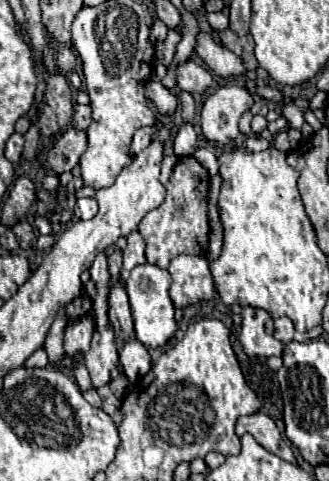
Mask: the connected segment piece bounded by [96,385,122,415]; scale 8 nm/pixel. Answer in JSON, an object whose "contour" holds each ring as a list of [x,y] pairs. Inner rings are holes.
{"contour":[[[104,385],[102,389],[96,389],[96,391],[98,391],[100,399],[102,399],[104,411],[106,411],[108,415],[114,415],[114,411],[118,411],[121,407],[121,401],[115,397],[112,391],[110,391],[110,387],[108,387],[108,385]]]}

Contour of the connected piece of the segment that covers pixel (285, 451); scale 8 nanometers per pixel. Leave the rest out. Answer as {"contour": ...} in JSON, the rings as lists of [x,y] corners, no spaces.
{"contour":[[[256,411],[252,415],[246,415],[246,417],[240,417],[236,421],[236,433],[238,437],[242,437],[246,433],[254,435],[254,439],[264,447],[268,449],[270,453],[290,461],[290,463],[296,463],[294,459],[294,453],[292,453],[292,447],[288,445],[286,439],[282,439],[276,423],[262,411]]]}

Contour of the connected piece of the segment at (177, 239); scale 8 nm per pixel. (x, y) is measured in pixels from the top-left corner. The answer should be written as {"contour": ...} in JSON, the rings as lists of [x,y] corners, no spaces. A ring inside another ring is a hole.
{"contour":[[[182,157],[166,185],[166,199],[160,207],[150,211],[138,231],[146,241],[146,259],[152,265],[158,265],[160,269],[166,269],[170,261],[178,255],[206,255],[208,253],[208,187],[210,177],[208,171],[194,159],[194,157]]]}

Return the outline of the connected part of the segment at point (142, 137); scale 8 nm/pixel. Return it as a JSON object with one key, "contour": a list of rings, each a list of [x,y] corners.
{"contour":[[[156,123],[156,125],[150,125],[150,127],[142,127],[142,129],[138,129],[138,131],[134,133],[134,139],[132,139],[130,151],[132,151],[134,155],[138,155],[142,149],[146,149],[146,147],[150,145],[150,141],[152,141],[154,133],[158,131],[158,127],[160,127],[160,123]]]}

